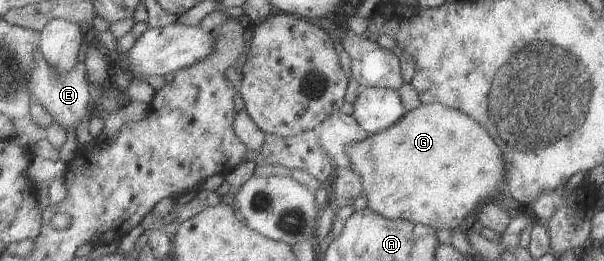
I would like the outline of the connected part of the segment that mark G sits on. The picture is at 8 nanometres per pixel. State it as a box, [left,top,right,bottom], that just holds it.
[345,103,505,231]

